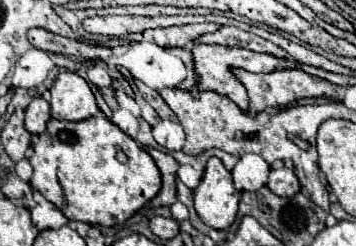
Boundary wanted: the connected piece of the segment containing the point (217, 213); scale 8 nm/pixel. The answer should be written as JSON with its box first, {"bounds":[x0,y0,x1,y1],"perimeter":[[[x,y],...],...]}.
{"bounds":[194,158,240,230],"perimeter":[[[210,158],[200,186],[194,190],[194,206],[204,224],[226,230],[238,212],[240,192],[232,184],[230,172],[218,158]]]}

